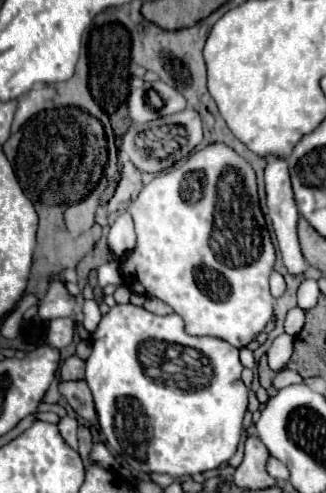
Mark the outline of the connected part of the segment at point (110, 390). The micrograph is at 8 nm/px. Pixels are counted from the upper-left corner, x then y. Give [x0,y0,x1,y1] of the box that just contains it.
[85,303,249,477]

